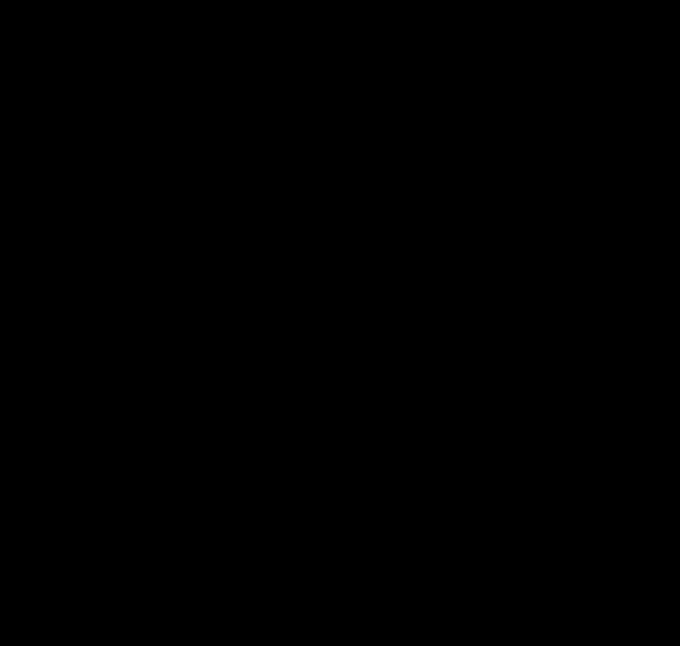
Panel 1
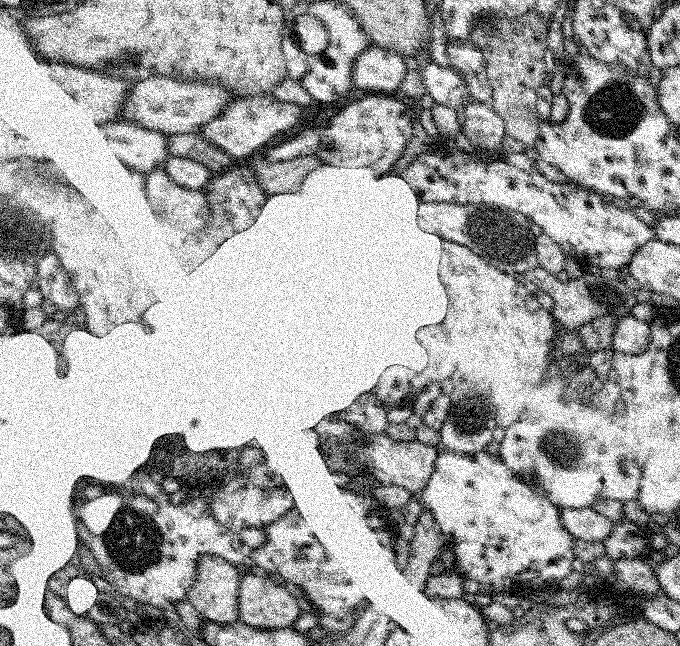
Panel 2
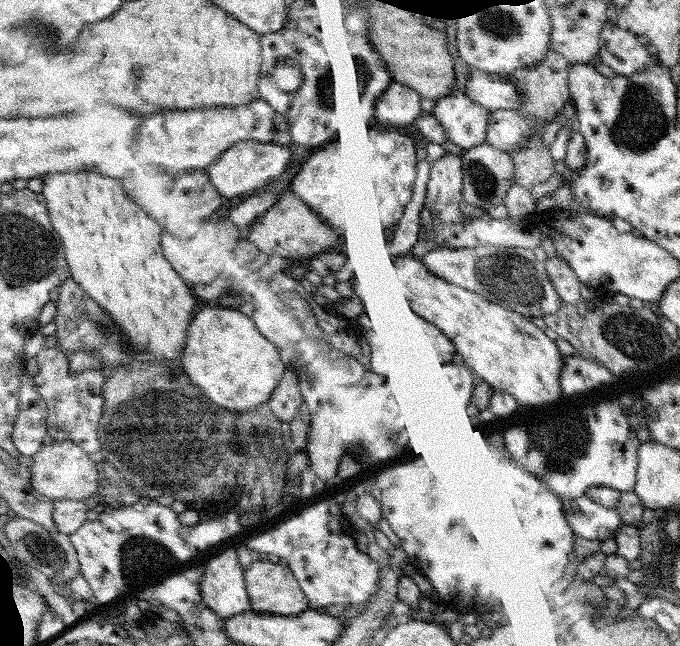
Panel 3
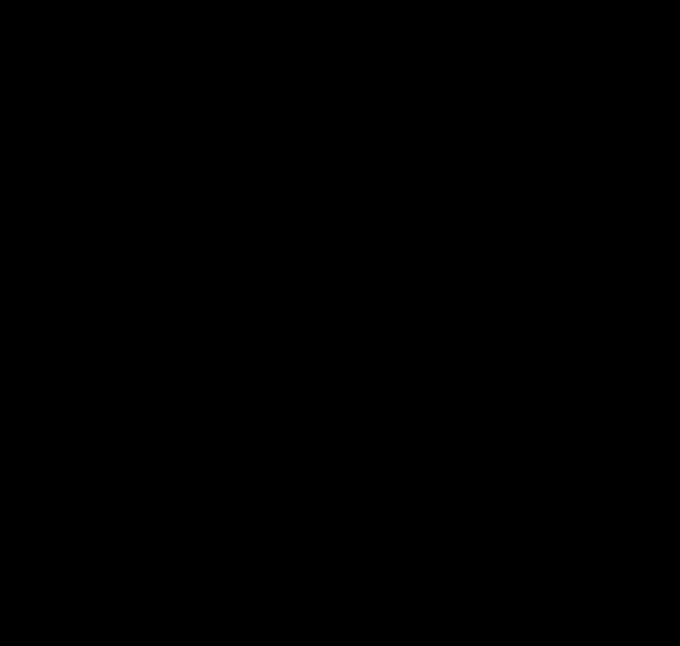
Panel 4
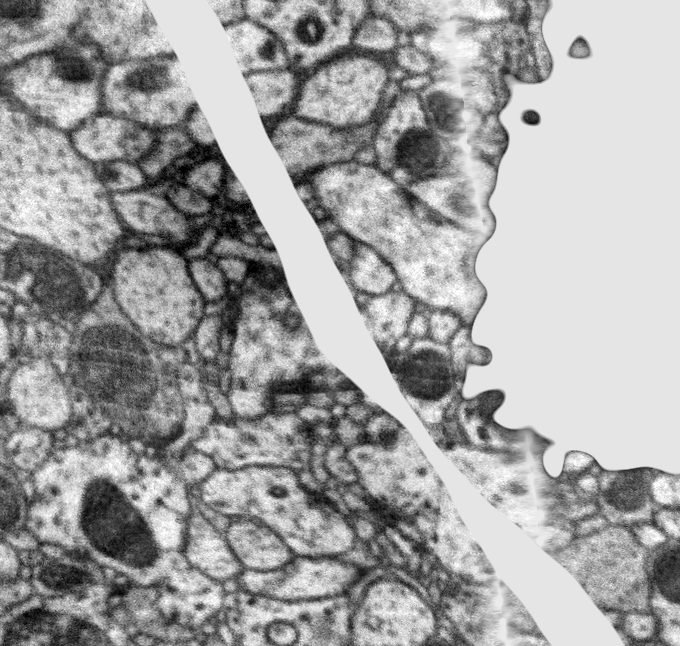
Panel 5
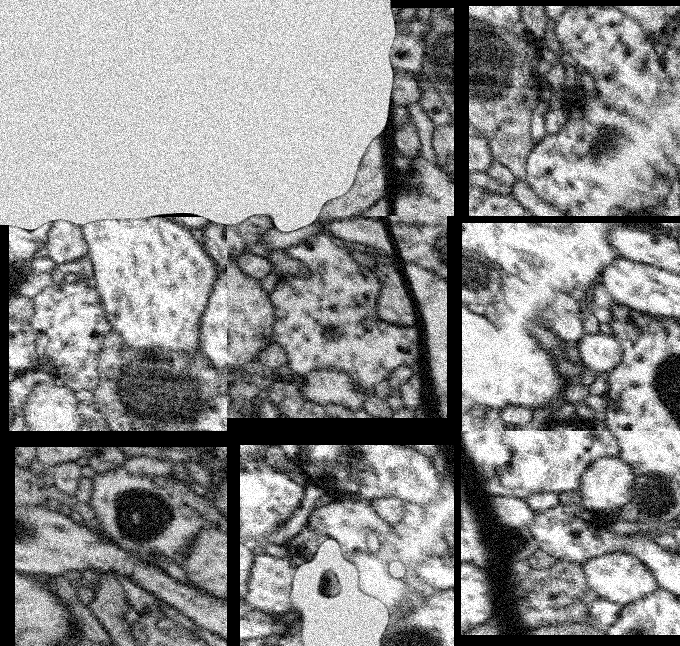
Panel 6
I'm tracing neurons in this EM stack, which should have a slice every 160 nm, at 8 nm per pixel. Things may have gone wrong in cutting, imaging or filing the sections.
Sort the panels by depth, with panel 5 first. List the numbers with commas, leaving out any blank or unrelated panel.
5, 3, 2, 6

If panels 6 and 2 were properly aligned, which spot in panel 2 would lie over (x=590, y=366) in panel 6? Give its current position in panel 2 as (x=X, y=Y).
(x=610, y=349)

